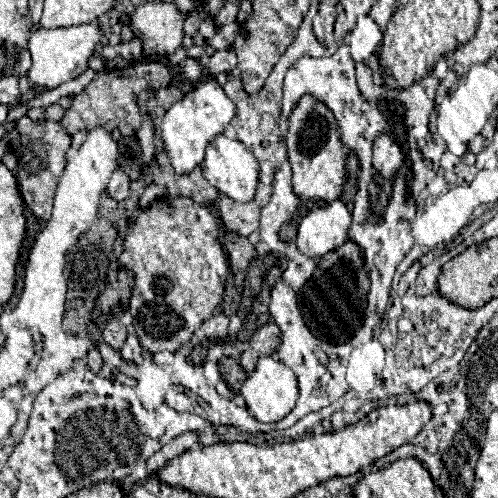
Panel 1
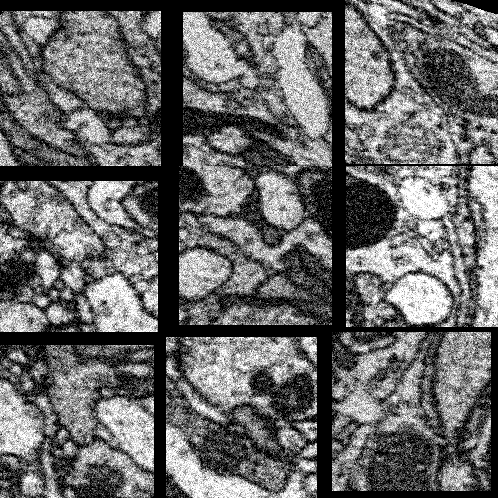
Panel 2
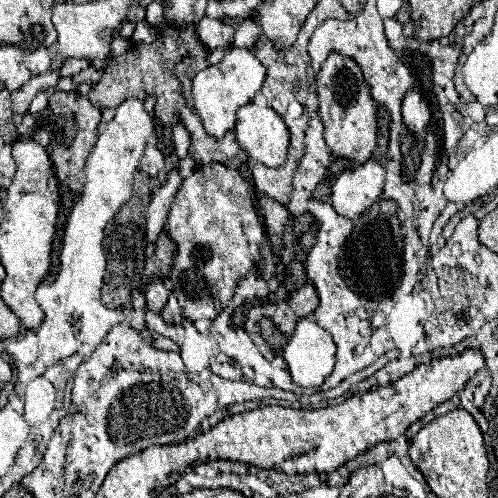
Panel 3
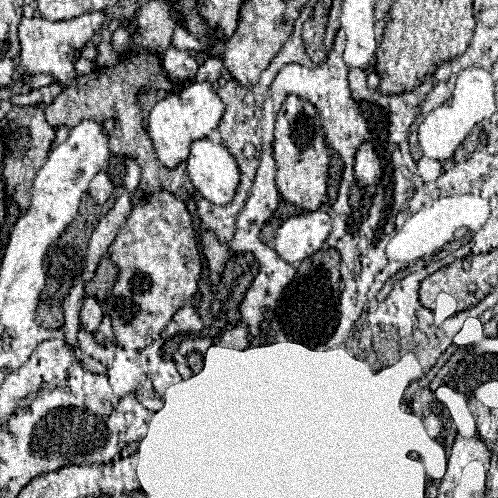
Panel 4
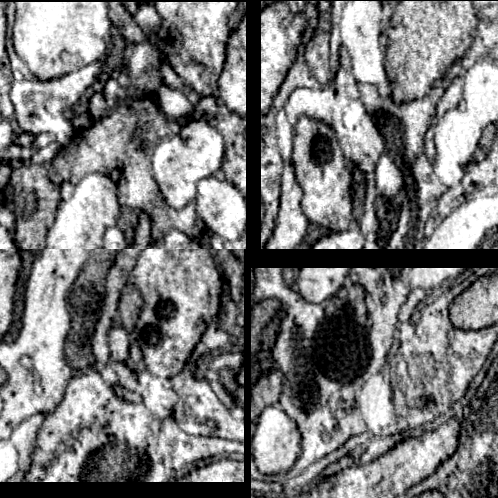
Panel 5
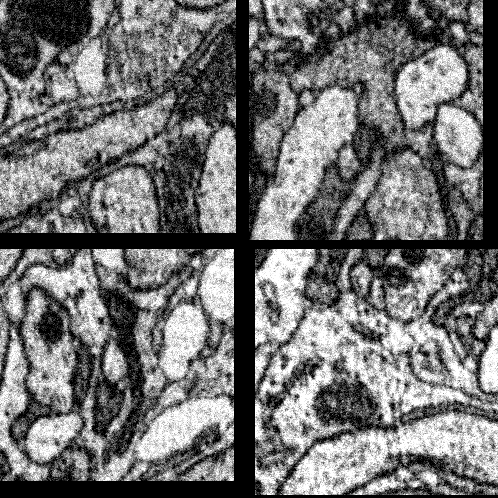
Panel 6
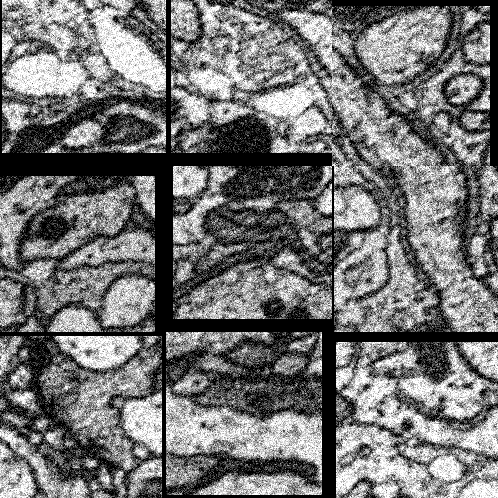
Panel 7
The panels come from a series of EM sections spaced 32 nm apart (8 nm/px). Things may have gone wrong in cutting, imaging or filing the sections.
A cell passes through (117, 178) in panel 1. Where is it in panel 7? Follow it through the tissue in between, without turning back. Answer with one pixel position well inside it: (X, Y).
(192, 382)

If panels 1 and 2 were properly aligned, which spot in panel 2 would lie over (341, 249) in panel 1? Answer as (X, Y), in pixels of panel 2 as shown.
(304, 189)

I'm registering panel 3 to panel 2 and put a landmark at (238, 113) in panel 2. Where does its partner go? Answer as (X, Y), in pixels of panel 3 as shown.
(444, 113)

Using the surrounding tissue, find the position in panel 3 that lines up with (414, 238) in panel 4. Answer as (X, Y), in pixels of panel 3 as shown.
(469, 178)

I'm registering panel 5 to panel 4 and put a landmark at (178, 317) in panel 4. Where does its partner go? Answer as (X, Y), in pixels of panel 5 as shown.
(206, 338)

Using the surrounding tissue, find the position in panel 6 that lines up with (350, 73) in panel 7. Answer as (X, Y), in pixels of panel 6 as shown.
(114, 152)

